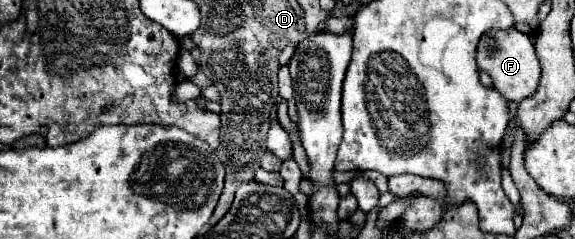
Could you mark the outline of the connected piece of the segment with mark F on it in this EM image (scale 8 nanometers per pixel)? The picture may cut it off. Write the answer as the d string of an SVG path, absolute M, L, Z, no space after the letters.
M508 28L508 30L488 30L480 42L478 42L478 54L476 54L476 62L478 68L484 70L492 82L494 88L506 98L506 100L514 100L520 102L528 96L532 96L538 88L538 78L540 78L540 64L534 52L534 44L530 42L530 38L522 32L518 32L516 28Z

